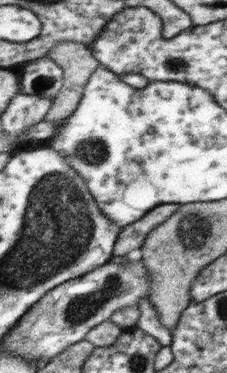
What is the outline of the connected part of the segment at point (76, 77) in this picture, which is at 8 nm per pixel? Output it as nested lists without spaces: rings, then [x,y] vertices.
[[[62,42],[46,56],[63,68],[63,87],[44,121],[61,123],[78,107],[86,82],[100,63],[90,47],[76,42]]]

